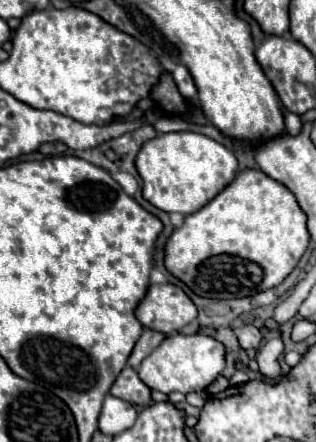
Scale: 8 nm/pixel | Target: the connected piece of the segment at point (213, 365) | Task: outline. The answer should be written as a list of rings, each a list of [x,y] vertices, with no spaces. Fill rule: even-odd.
[[[172,334],[168,336],[138,368],[140,380],[158,392],[196,392],[210,386],[226,366],[226,348],[212,336],[204,334]]]

